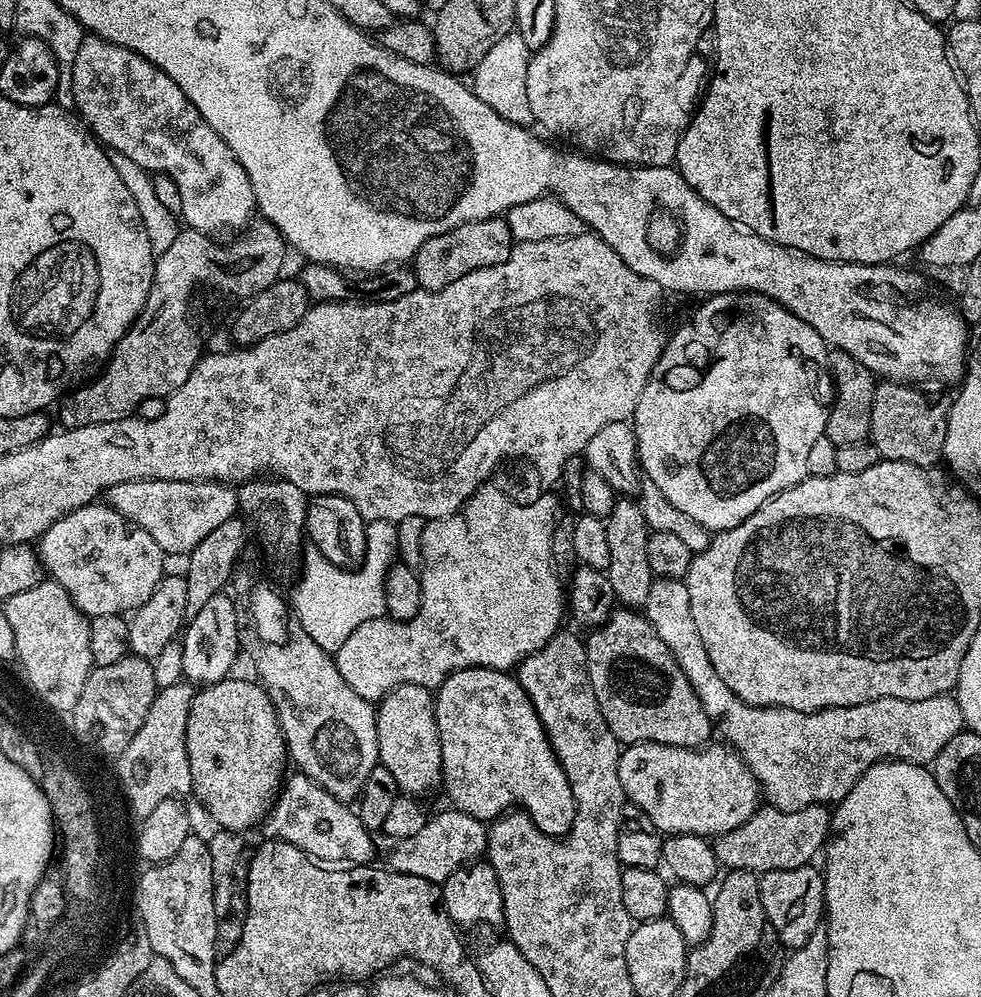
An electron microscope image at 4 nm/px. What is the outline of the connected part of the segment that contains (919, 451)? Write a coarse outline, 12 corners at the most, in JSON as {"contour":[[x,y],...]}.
{"contour":[[877,383],[870,441],[883,459],[937,467],[948,408]]}

